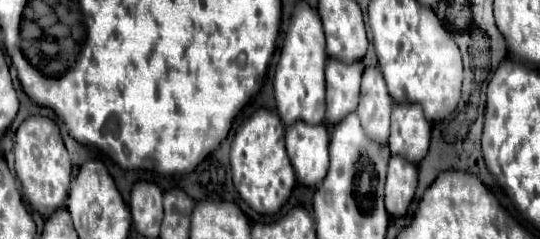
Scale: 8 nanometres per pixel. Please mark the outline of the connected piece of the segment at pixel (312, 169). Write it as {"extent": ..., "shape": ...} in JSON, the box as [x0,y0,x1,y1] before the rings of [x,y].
{"extent":[286,120,328,186],"shape":[[[302,120],[294,122],[286,128],[286,152],[292,160],[292,166],[296,170],[298,182],[306,186],[316,186],[324,180],[324,174],[328,172],[328,130],[324,124],[306,124]]]}

